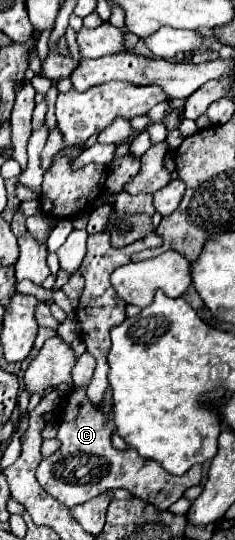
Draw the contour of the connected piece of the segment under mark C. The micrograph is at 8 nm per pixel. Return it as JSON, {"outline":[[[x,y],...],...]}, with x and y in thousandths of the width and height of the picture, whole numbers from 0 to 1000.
{"outline":[[[315,719],[281,737],[272,763],[255,770],[247,815],[264,819],[264,826],[238,841],[170,856],[153,870],[162,896],[289,941],[357,933],[443,907],[528,904],[562,911],[562,919],[655,933],[672,944],[715,944],[757,922],[774,922],[774,915],[809,900],[851,896],[860,859],[817,863],[774,881],[732,881],[698,874],[698,867],[681,867],[681,859],[664,859],[655,852],[613,852],[596,841],[579,841],[579,833],[477,830],[477,796],[477,778],[451,781],[451,770],[426,763],[426,756],[391,756],[366,722]]]}

